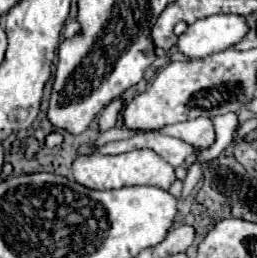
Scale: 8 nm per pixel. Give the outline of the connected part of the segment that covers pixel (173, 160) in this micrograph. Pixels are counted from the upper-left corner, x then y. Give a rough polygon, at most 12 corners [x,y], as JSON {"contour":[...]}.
{"contour":[[145,132],[101,146],[99,154],[155,150],[175,168],[195,152],[181,138]]}

